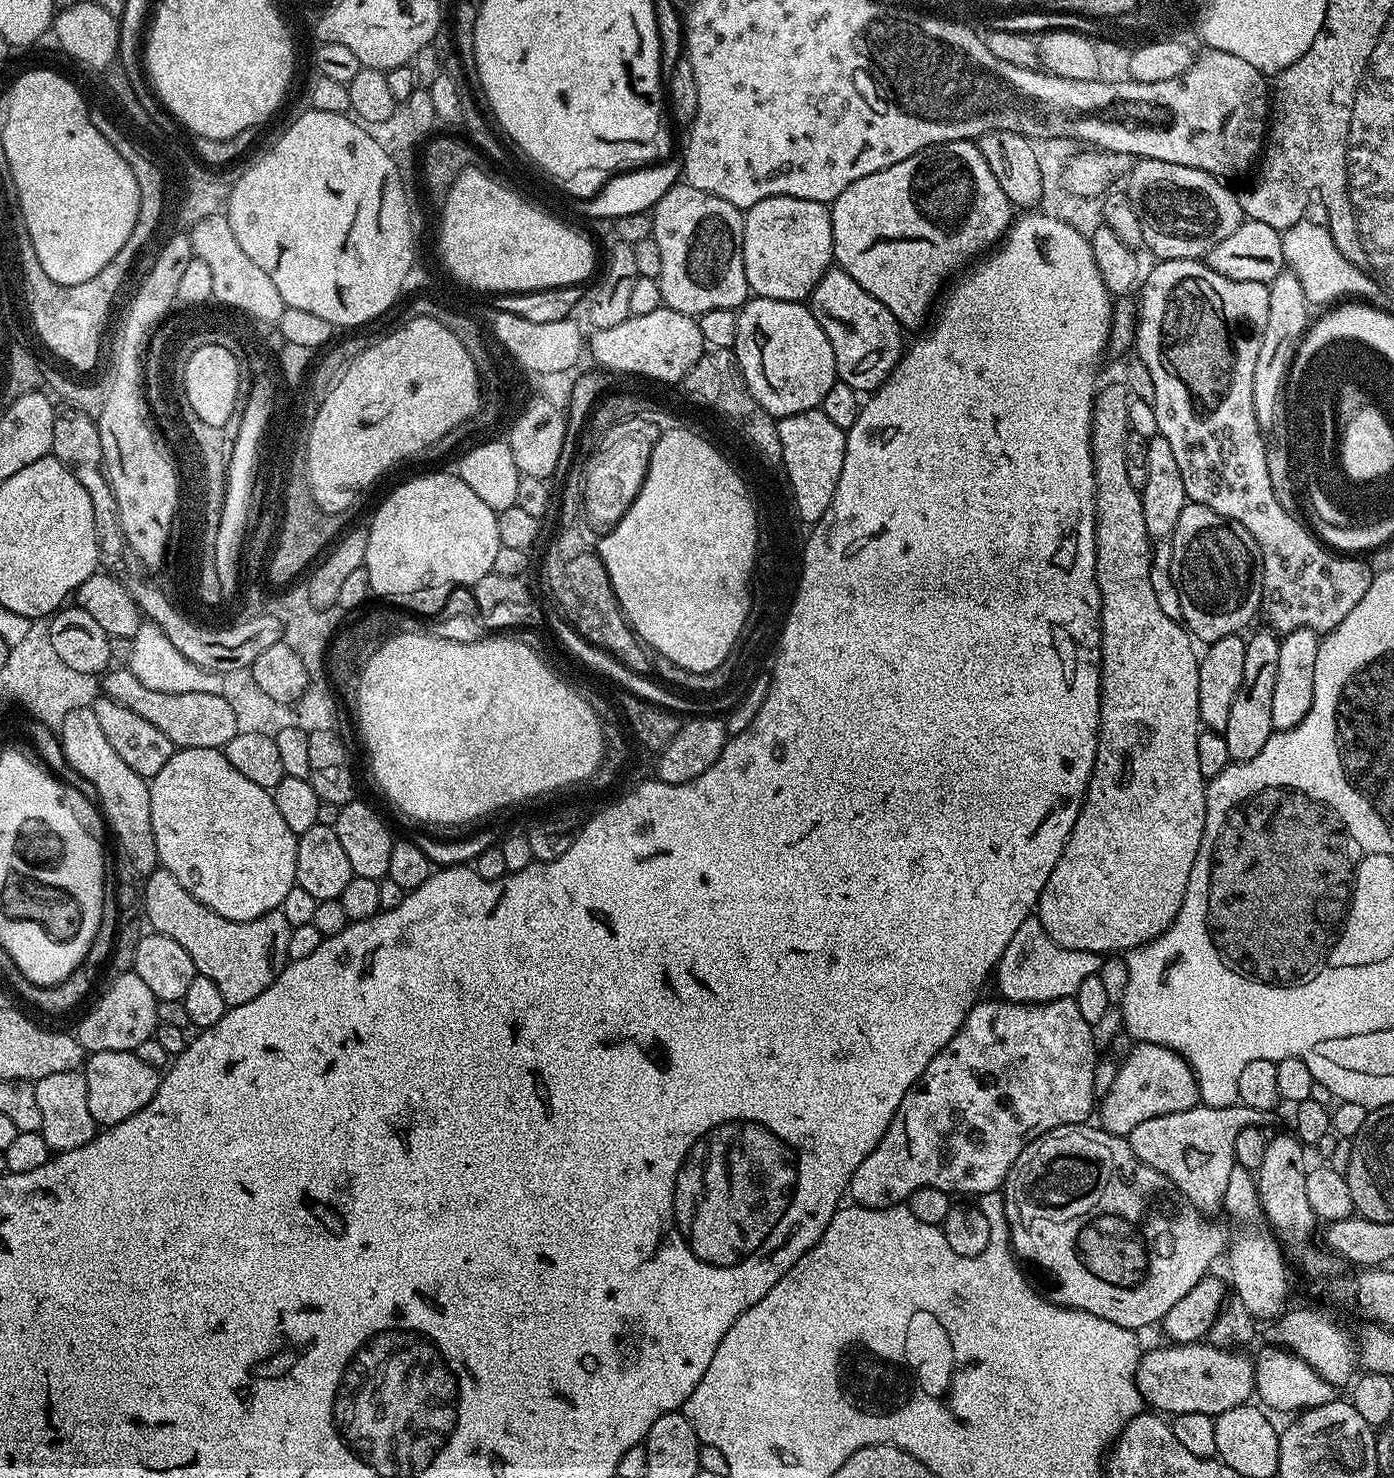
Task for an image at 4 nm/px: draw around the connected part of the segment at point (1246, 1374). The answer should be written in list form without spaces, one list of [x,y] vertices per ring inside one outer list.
[[[1197,1342],[1194,1344],[1173,1344],[1169,1343],[1168,1348],[1152,1348],[1143,1353],[1140,1358],[1140,1365],[1136,1371],[1136,1385],[1142,1395],[1144,1395],[1144,1403],[1149,1409],[1155,1410],[1160,1414],[1167,1414],[1169,1417],[1177,1416],[1178,1414],[1206,1414],[1210,1417],[1221,1416],[1226,1410],[1234,1410],[1234,1406],[1239,1404],[1247,1404],[1253,1399],[1256,1391],[1256,1365],[1253,1357],[1243,1356],[1243,1351],[1240,1350],[1229,1350],[1226,1348],[1220,1348],[1217,1344],[1210,1344],[1207,1342]]]

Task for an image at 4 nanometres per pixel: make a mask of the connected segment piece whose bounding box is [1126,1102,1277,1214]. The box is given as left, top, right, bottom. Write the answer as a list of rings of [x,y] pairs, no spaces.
[[[1239,1102],[1225,1108],[1197,1106],[1174,1114],[1162,1114],[1134,1126],[1127,1142],[1134,1154],[1146,1166],[1158,1170],[1199,1212],[1212,1214],[1224,1203],[1226,1182],[1230,1182],[1230,1170],[1234,1170],[1234,1138],[1247,1128],[1271,1130],[1276,1124],[1275,1111],[1259,1112]]]

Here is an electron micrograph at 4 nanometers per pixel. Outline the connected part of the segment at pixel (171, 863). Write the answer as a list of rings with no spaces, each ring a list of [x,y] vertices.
[[[182,748],[173,751],[170,762],[158,770],[158,774],[151,777],[148,785],[150,790],[150,826],[154,826],[154,842],[158,846],[158,864],[165,868],[191,896],[198,902],[202,902],[214,914],[222,914],[222,918],[230,918],[234,922],[250,922],[254,918],[262,918],[262,914],[277,911],[280,903],[290,894],[290,890],[296,887],[296,841],[297,833],[286,826],[282,814],[278,814],[278,806],[274,806],[274,798],[269,789],[257,786],[249,782],[243,774],[234,770],[230,762],[225,758],[219,748]]]

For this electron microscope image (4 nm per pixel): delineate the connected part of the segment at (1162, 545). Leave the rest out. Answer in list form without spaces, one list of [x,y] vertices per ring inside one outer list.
[[[1158,434],[1151,437],[1146,450],[1146,486],[1140,491],[1142,515],[1146,517],[1146,534],[1152,544],[1152,565],[1150,566],[1150,586],[1154,586],[1154,594],[1158,598],[1158,606],[1162,606],[1166,618],[1183,621],[1182,606],[1178,602],[1178,590],[1174,586],[1174,578],[1170,570],[1172,543],[1174,542],[1174,526],[1178,526],[1178,514],[1182,514],[1185,504],[1189,503],[1186,486],[1182,486],[1182,473],[1178,470],[1178,462],[1174,459],[1174,450],[1170,450],[1170,442]]]

